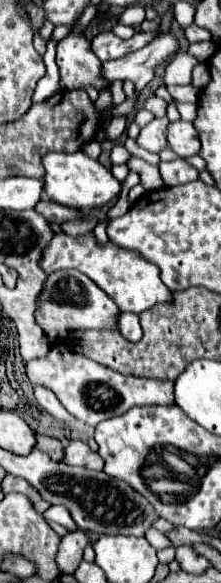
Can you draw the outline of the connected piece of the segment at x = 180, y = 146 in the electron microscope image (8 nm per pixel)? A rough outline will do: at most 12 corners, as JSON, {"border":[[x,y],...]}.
{"border":[[185,120],[167,128],[169,148],[179,158],[199,154],[197,130]]}

